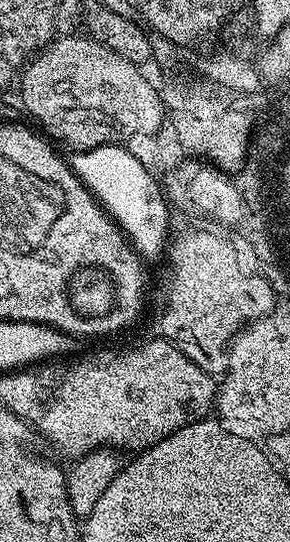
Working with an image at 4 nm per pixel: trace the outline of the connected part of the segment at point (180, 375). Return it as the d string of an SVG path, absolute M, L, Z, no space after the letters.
M154 337L148 343L143 343L140 347L135 347L132 351L127 351L124 355L119 355L116 359L111 359L108 363L79 363L76 367L71 367L67 371L67 376L59 383L59 392L54 392L53 398L48 402L43 418L38 420L37 427L43 430L43 435L49 442L55 443L55 447L63 455L68 455L68 460L74 461L83 455L88 455L91 451L96 451L102 447L110 447L120 453L138 453L147 447L157 445L157 441L161 441L165 437L169 437L169 433L177 433L177 429L181 429L185 425L193 425L194 423L204 422L208 418L207 414L212 414L215 406L215 397L217 394L217 383L209 372L201 369L193 361L189 361L189 357L185 357L185 353L181 353L181 349L177 349L168 339L162 337Z

